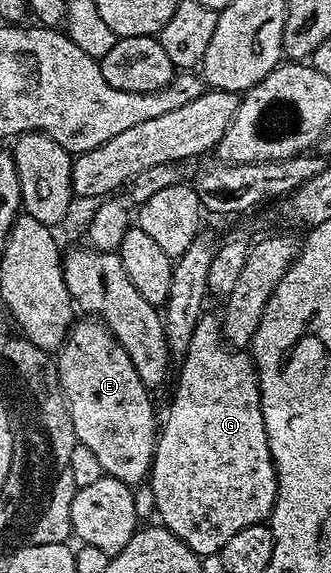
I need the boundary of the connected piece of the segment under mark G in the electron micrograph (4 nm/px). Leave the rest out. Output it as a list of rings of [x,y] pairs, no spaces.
[[[201,314],[194,333],[190,337],[190,345],[182,357],[184,363],[180,367],[180,380],[176,383],[176,392],[172,395],[172,404],[168,407],[168,416],[158,431],[156,440],[156,453],[152,457],[152,469],[150,472],[150,486],[156,498],[155,514],[160,515],[159,522],[168,530],[175,533],[183,543],[196,555],[207,557],[215,556],[242,529],[246,529],[255,523],[264,523],[271,516],[272,506],[276,500],[276,467],[272,463],[272,454],[266,437],[266,427],[262,421],[260,409],[260,386],[256,380],[256,365],[252,361],[251,354],[247,350],[237,349],[225,342],[224,334],[220,332],[220,320],[215,314]]]

